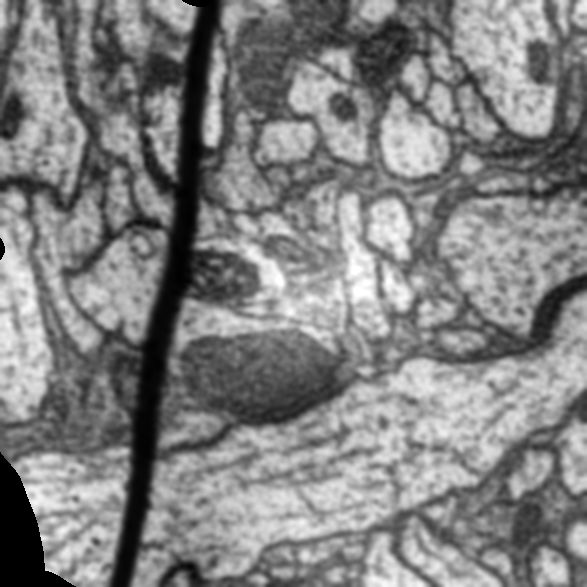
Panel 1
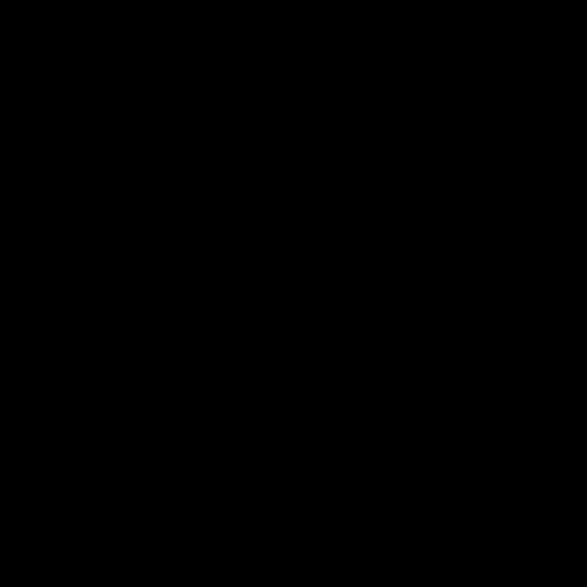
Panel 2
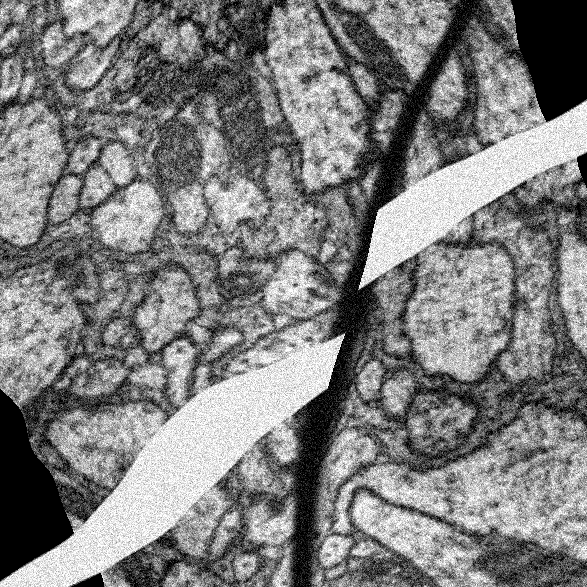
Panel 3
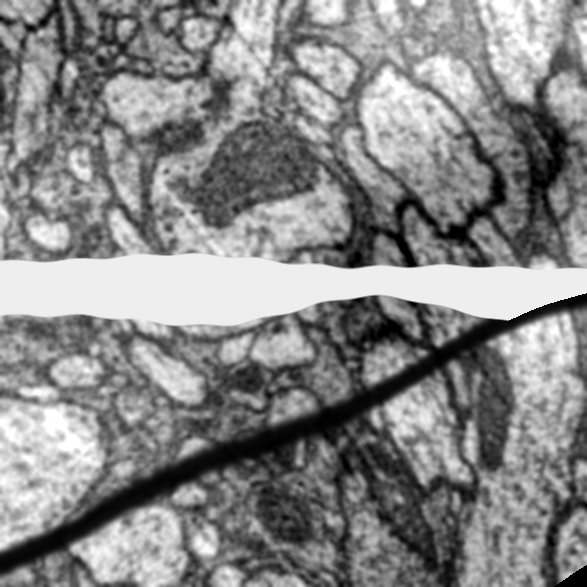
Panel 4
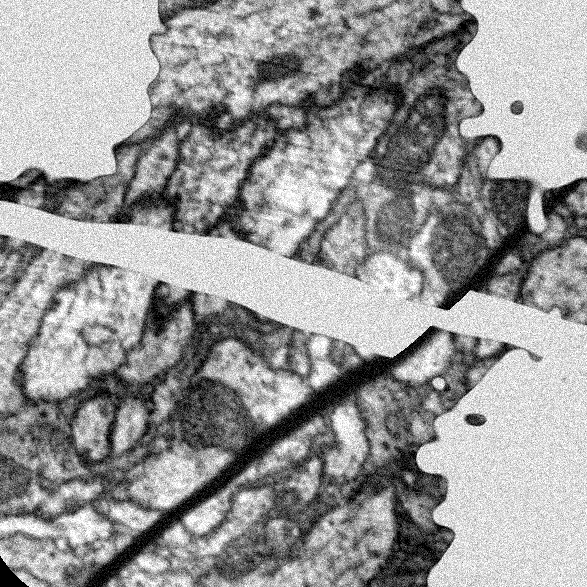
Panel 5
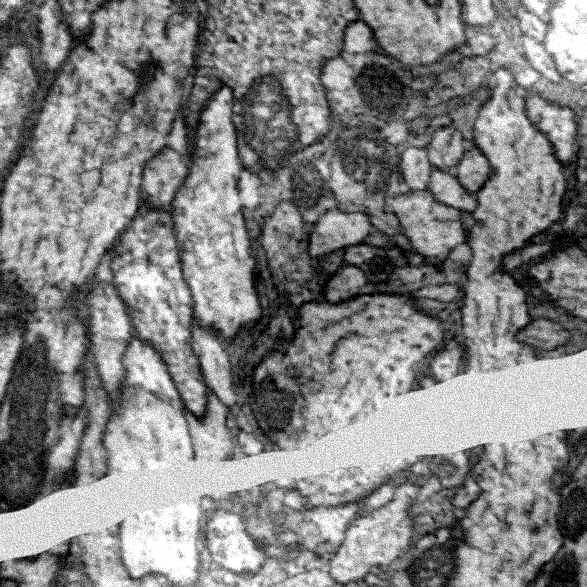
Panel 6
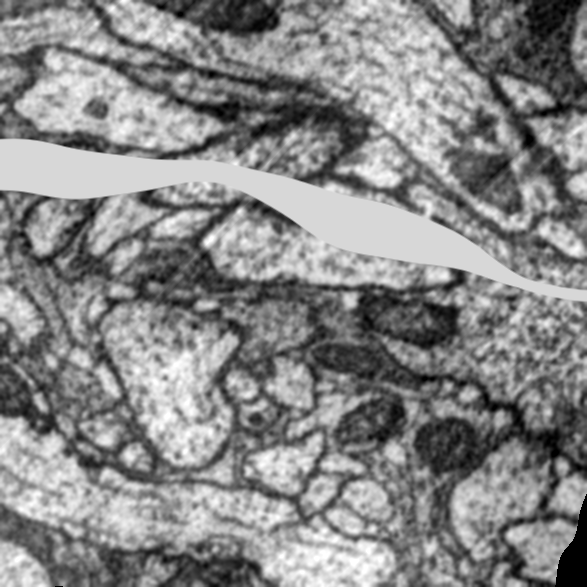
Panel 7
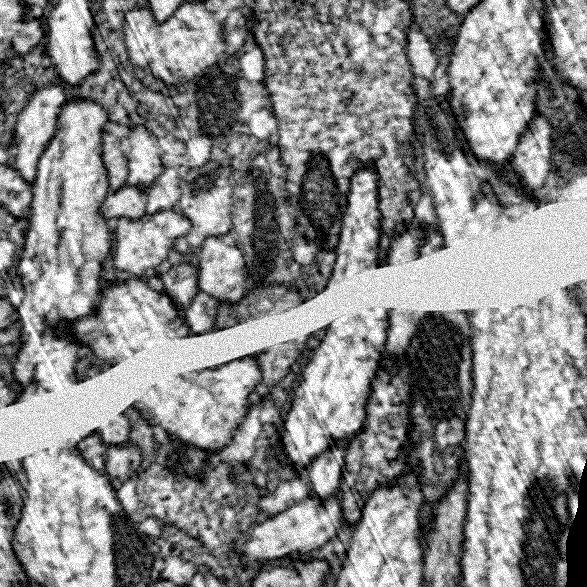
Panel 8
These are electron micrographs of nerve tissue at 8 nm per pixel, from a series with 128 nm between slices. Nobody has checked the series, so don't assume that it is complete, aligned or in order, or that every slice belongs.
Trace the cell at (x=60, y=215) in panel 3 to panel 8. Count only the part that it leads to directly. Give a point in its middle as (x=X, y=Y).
(x=114, y=159)

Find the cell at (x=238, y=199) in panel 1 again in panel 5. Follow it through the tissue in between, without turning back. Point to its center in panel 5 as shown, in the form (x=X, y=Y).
(x=344, y=246)

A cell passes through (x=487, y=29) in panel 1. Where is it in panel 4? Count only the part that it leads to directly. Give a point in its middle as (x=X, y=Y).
(x=122, y=536)

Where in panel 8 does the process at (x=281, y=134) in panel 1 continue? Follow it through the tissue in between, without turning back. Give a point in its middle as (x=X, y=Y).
(x=221, y=269)

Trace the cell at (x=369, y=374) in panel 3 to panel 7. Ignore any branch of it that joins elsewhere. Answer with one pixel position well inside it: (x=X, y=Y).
(x=124, y=255)

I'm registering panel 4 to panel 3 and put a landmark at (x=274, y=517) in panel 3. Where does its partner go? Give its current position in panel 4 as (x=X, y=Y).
(x=130, y=167)

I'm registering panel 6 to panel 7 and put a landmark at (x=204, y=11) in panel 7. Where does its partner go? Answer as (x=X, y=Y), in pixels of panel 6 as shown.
(x=34, y=412)

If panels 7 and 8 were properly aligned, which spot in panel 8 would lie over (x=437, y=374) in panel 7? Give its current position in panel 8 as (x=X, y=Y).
(x=276, y=118)

